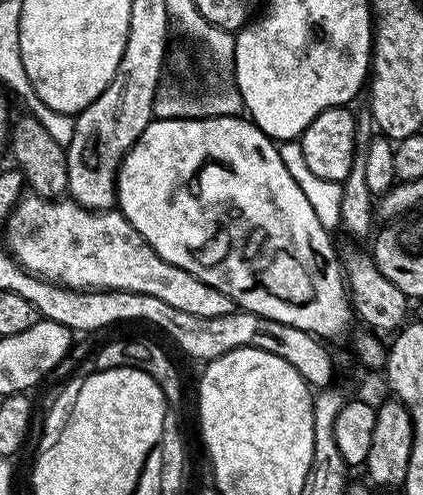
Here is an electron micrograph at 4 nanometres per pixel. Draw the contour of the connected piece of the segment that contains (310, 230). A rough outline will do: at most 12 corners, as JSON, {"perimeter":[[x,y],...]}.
{"perimeter":[[250,117],[155,118],[117,209],[240,311],[353,323],[332,231]]}

